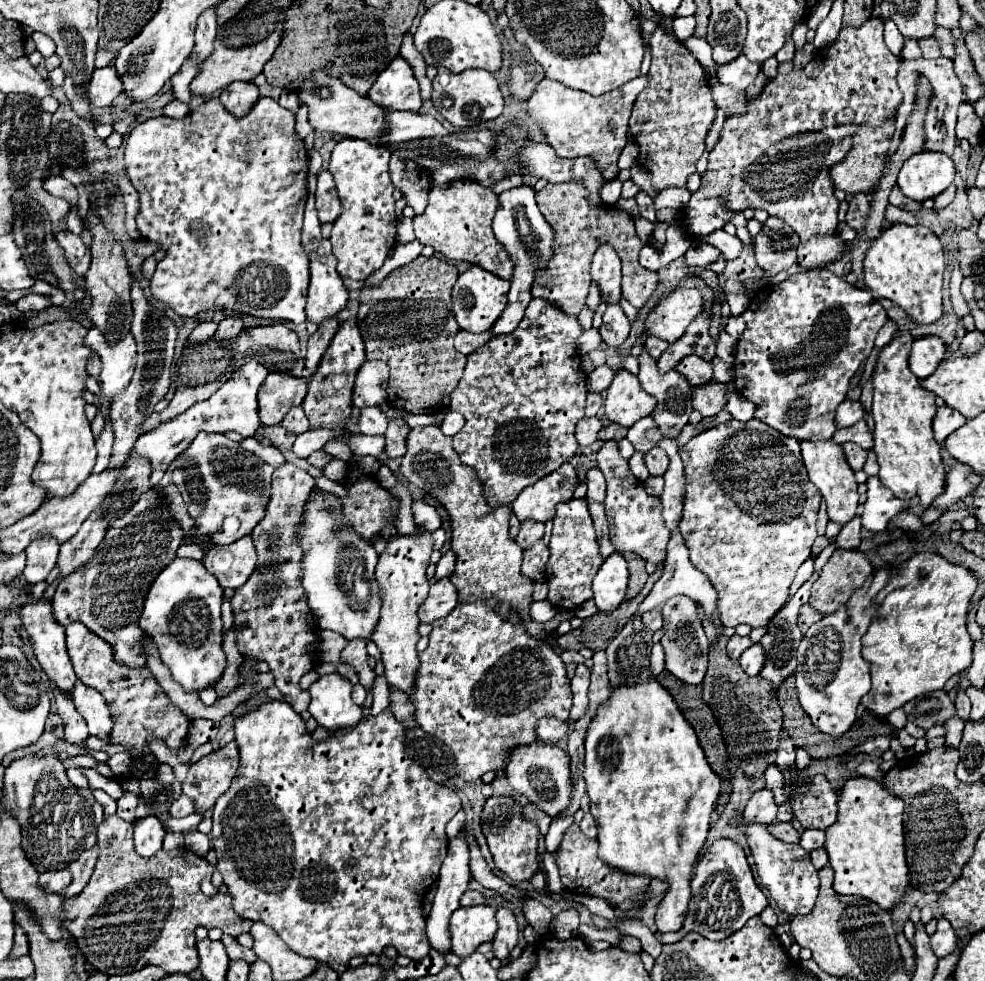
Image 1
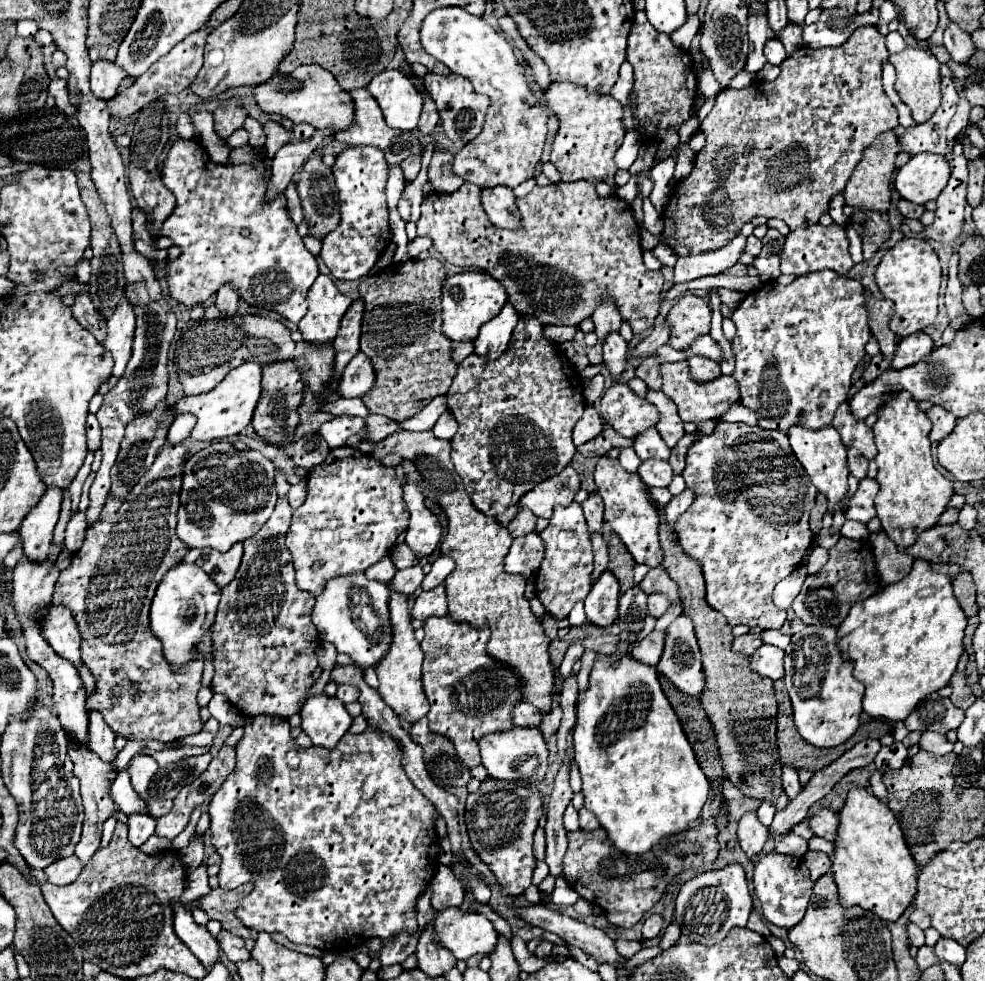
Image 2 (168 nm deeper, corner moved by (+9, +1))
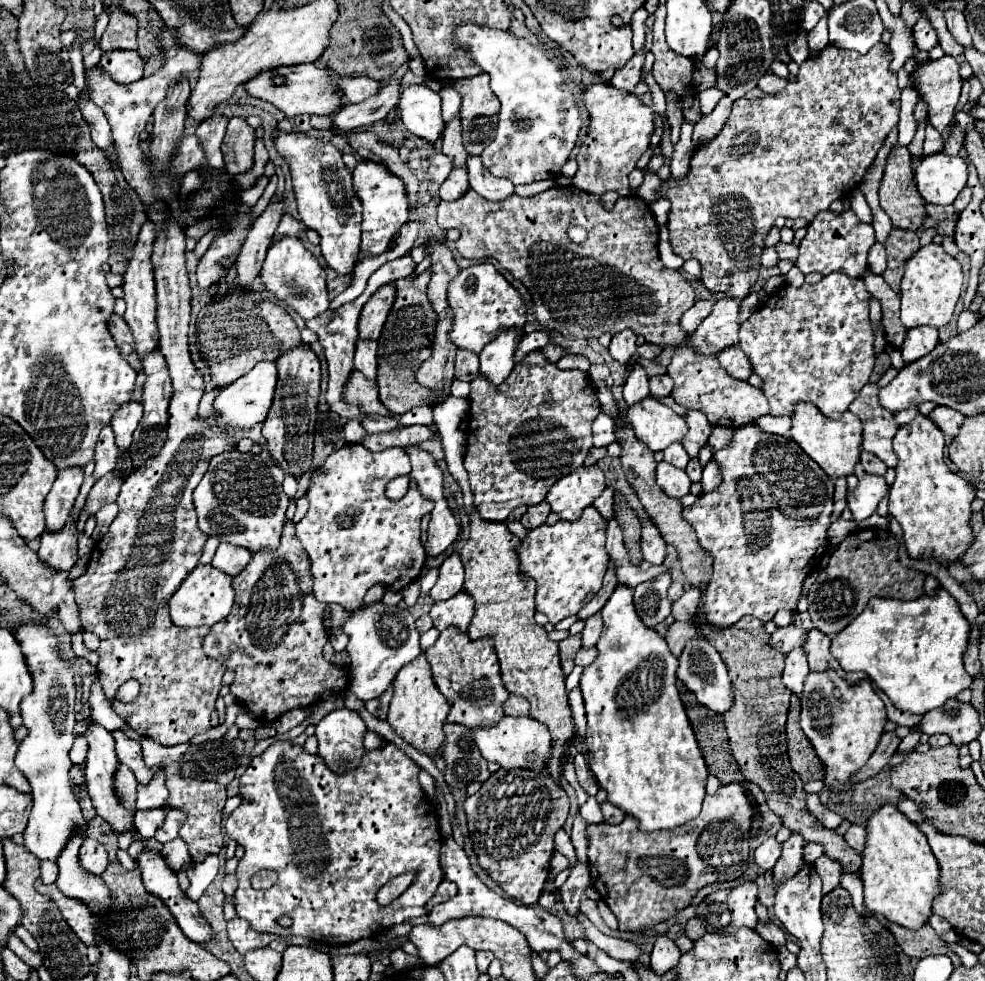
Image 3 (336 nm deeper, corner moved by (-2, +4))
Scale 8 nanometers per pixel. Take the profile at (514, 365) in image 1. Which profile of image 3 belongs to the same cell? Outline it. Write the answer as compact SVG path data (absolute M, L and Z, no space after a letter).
M541 351L517 363L507 381L493 387L481 375L471 383L465 469L481 519L503 523L521 503L541 503L553 483L579 469L589 453L591 423L601 413L593 383L583 371L561 371Z

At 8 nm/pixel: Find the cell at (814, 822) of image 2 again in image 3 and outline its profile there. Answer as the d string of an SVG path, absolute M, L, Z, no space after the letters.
M851 825L851 829L849 829L847 835L845 835L847 843L849 843L857 853L863 851L863 847L865 847L865 837L867 837L867 829L861 827L861 825Z

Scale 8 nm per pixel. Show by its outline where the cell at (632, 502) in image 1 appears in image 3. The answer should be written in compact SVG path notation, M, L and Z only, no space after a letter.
M643 521L643 537L641 537L643 559L651 565L661 565L665 561L665 541L659 535L659 529L653 521Z

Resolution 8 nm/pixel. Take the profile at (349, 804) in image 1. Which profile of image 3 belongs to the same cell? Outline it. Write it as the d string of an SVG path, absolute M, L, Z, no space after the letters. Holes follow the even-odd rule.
M291 741L275 743L255 757L241 775L239 793L243 795L243 803L225 821L227 835L245 847L245 855L237 867L237 915L247 919L255 931L283 937L299 935L325 945L369 939L397 923L427 915L425 903L443 881L443 871L439 867L441 833L437 809L425 797L417 775L419 765L393 743L385 743L377 751L367 751L363 763L357 771L351 771L351 775L335 775L319 755L309 755L303 747L291 745ZM259 869L275 869L279 873L277 883L267 891L255 891L251 887L251 877ZM407 871L419 871L413 885L391 905L379 905L375 899L377 891L389 879ZM283 913L293 919L293 925L287 929L277 925L277 917Z

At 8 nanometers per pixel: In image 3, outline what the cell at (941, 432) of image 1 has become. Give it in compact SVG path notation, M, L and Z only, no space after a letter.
M935 407L931 413L929 413L929 419L949 437L957 437L959 429L961 429L961 423L963 423L963 415L955 409L949 409L949 407Z

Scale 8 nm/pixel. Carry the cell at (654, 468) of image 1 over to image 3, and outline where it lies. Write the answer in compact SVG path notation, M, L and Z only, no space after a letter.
M661 461L657 465L657 483L673 499L681 499L683 495L689 493L689 487L691 487L691 481L689 481L687 473L683 469L671 467L665 461Z

